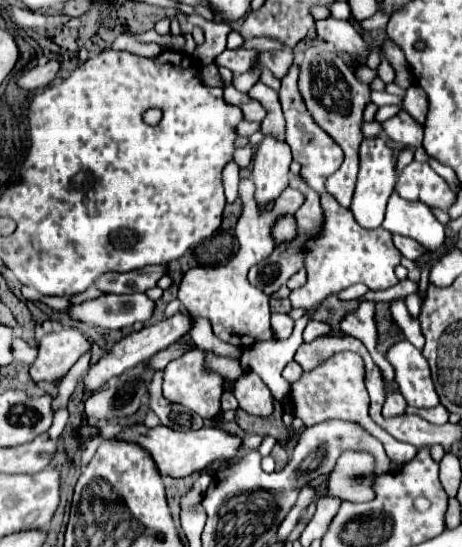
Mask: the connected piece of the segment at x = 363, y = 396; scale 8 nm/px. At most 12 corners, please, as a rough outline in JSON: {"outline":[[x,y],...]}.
{"outline":[[332,354],[290,386],[294,418],[358,422],[396,464],[418,454],[368,414],[364,362]]}

